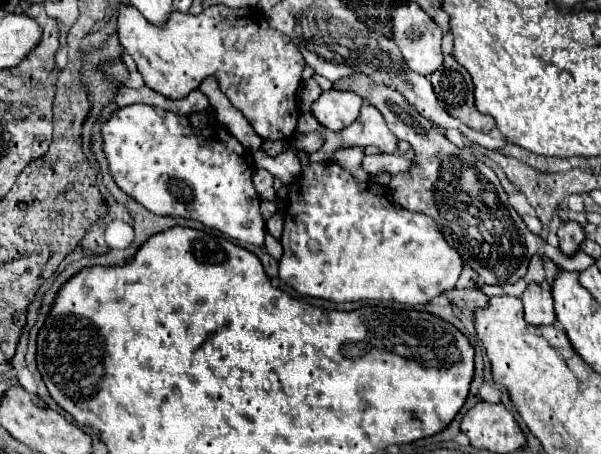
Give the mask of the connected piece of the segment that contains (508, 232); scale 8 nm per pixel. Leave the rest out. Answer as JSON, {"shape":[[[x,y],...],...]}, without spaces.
{"shape":[[[365,75],[351,77],[351,89],[357,91],[357,95],[367,97],[369,103],[383,113],[393,135],[411,143],[415,151],[409,171],[391,175],[387,187],[393,193],[393,201],[407,211],[429,215],[483,283],[505,285],[521,279],[527,273],[529,259],[539,249],[549,249],[549,245],[539,235],[533,235],[509,205],[507,193],[495,171],[469,149],[451,143],[437,125],[429,125],[429,121],[421,119],[415,107],[411,107],[397,91],[373,85]]]}

